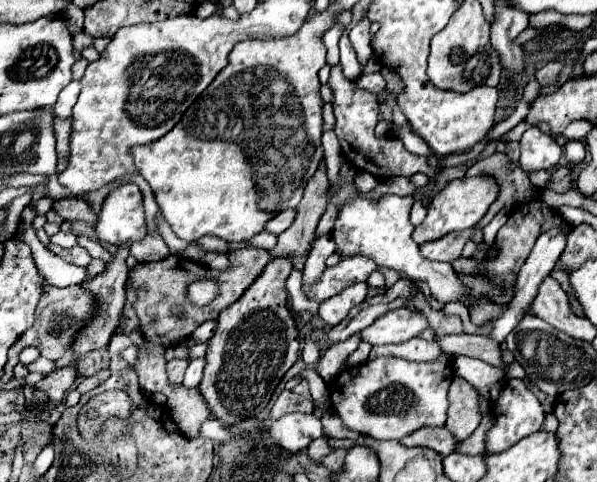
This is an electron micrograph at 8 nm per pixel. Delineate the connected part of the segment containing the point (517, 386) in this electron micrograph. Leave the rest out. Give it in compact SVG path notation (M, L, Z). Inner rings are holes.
M510 378L504 384L504 388L500 390L498 400L492 406L492 414L494 414L494 424L486 432L486 454L504 452L512 444L520 442L522 438L526 438L526 436L542 430L542 424L544 424L544 418L546 418L540 400L528 390L528 386L524 384L524 380L520 380L520 378Z

